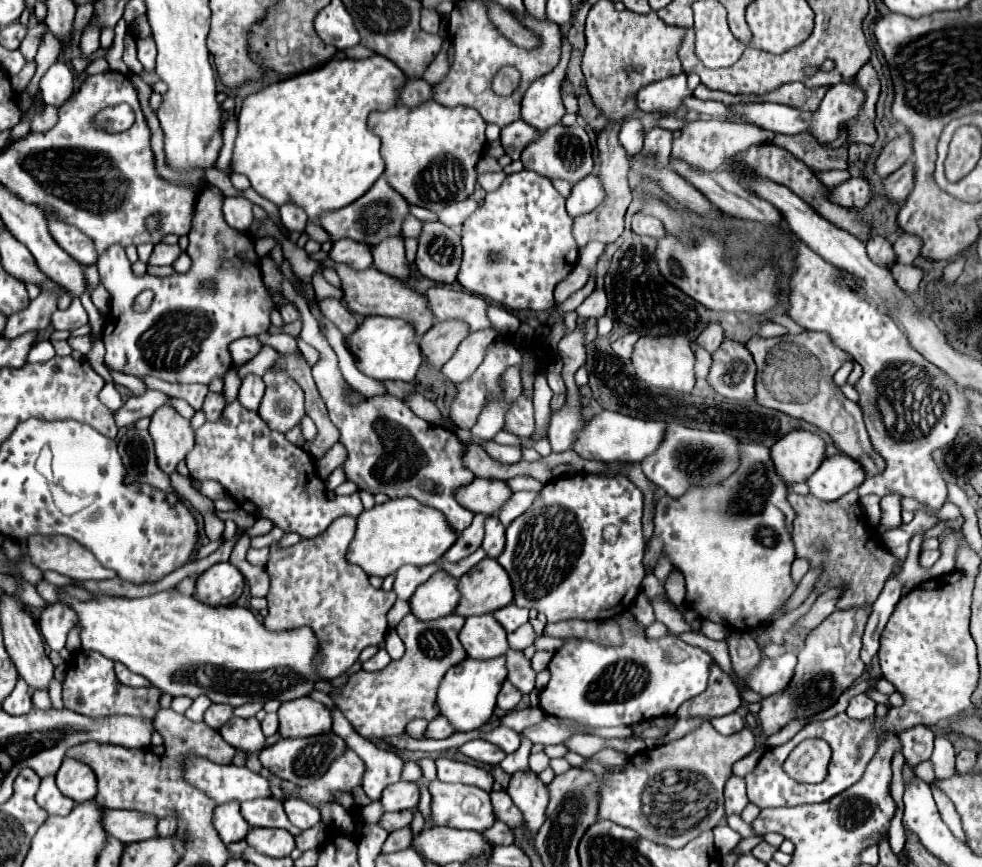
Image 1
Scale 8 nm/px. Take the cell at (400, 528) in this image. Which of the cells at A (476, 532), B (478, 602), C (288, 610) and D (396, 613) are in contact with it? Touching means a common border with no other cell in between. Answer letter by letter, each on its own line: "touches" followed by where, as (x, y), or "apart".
A: touches (449, 548)
B: apart
C: touches (347, 550)
D: apart

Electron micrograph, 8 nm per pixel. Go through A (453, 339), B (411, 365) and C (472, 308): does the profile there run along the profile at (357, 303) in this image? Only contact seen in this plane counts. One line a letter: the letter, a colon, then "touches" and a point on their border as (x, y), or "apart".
A: touches (427, 330)
B: touches (398, 318)
C: touches (429, 307)

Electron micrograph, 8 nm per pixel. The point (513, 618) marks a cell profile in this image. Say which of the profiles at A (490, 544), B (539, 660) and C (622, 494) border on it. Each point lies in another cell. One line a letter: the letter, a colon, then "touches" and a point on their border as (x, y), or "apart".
A: apart
B: apart
C: touches (520, 606)

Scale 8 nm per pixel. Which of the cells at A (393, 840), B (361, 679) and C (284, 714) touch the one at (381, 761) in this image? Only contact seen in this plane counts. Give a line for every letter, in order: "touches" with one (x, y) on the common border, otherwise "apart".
A: apart
B: touches (350, 723)
C: touches (332, 721)

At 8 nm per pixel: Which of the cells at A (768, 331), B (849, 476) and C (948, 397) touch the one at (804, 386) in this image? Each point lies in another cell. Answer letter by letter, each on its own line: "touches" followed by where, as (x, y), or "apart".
A: touches (771, 337)
B: touches (855, 461)
C: touches (871, 442)

